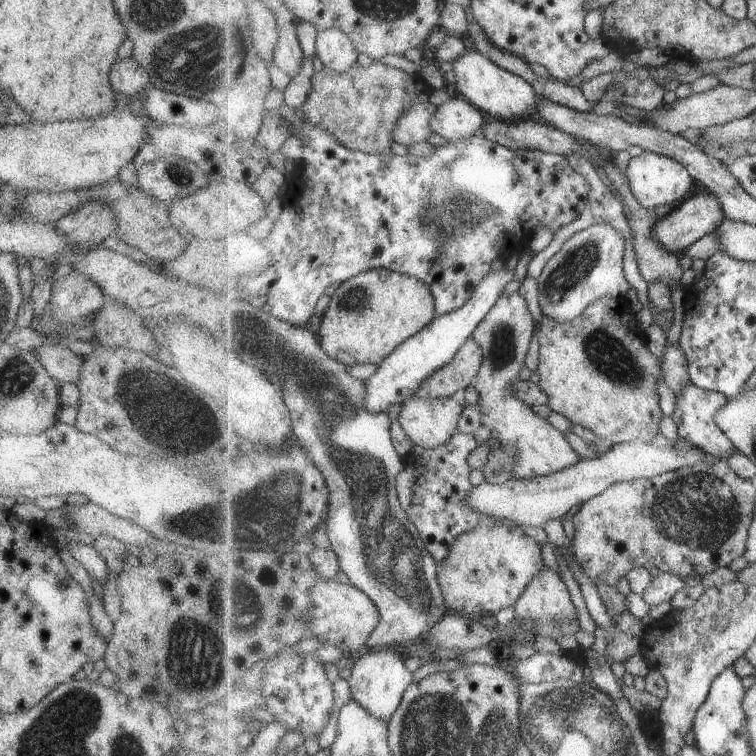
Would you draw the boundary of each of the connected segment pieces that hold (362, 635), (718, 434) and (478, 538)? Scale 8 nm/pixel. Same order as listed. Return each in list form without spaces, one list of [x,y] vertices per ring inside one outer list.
[[[321,580],[311,588],[310,593],[313,606],[307,612],[308,633],[317,636],[323,643],[338,647],[344,653],[359,655],[365,651],[367,640],[381,620],[377,603],[357,586],[341,584],[337,580]]]
[[[695,383],[687,384],[683,388],[683,394],[675,396],[676,405],[672,416],[677,421],[679,437],[687,442],[691,442],[693,446],[699,446],[701,450],[705,450],[709,458],[715,460],[723,460],[731,458],[731,454],[738,451],[734,442],[727,436],[727,433],[719,426],[715,414],[729,404],[730,399],[726,394],[707,390],[697,386]]]
[[[487,521],[475,526],[473,530],[463,533],[455,542],[449,556],[441,563],[438,574],[439,584],[443,589],[443,598],[447,608],[473,619],[490,621],[499,610],[516,606],[519,598],[526,592],[527,586],[545,568],[543,546],[527,536],[520,525],[503,526],[498,521],[490,524]]]

